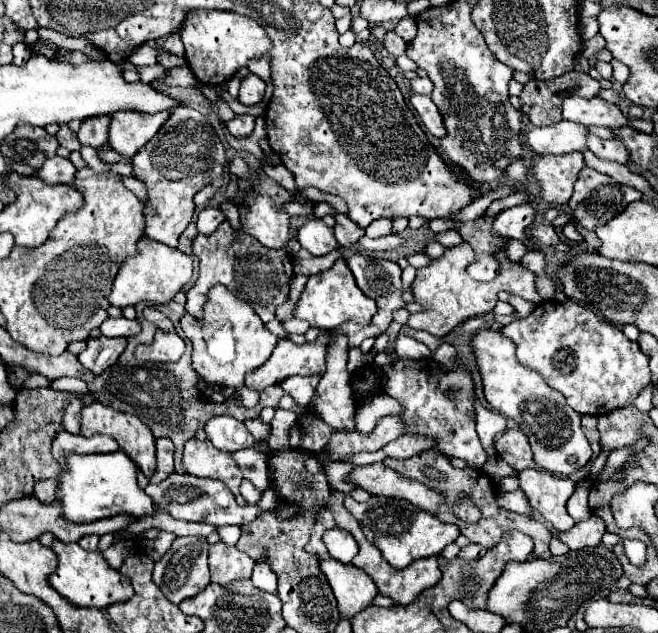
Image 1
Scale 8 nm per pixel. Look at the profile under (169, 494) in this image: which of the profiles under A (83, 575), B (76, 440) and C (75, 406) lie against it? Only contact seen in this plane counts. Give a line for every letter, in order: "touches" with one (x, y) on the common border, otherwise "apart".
A: apart
B: apart
C: apart

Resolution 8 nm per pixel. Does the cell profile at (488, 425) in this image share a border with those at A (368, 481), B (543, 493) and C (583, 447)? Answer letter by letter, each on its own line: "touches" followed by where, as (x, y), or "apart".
A: apart
B: apart
C: touches (499, 412)

